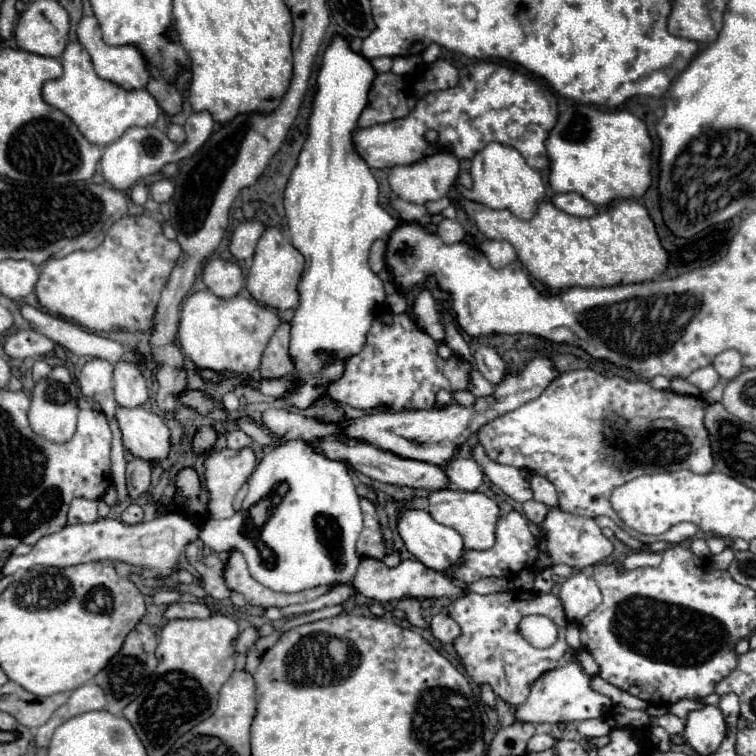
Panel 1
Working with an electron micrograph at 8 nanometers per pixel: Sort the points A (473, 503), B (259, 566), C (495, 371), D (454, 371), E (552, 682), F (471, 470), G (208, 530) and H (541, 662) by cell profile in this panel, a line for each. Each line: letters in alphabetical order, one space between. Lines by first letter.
A
B G
C
D
E
F
H

